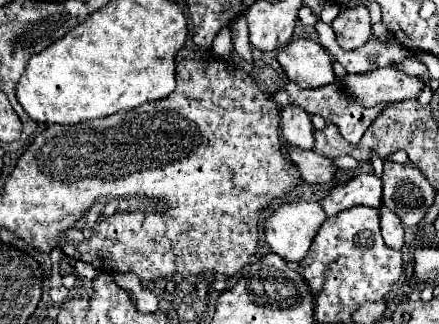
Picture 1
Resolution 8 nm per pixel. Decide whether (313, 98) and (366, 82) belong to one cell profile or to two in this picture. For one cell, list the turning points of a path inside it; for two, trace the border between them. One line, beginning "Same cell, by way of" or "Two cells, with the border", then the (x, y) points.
Two cells, with the border (337, 80), (341, 85), (344, 85), (347, 93), (350, 93), (365, 107), (374, 107), (379, 103), (389, 104)

